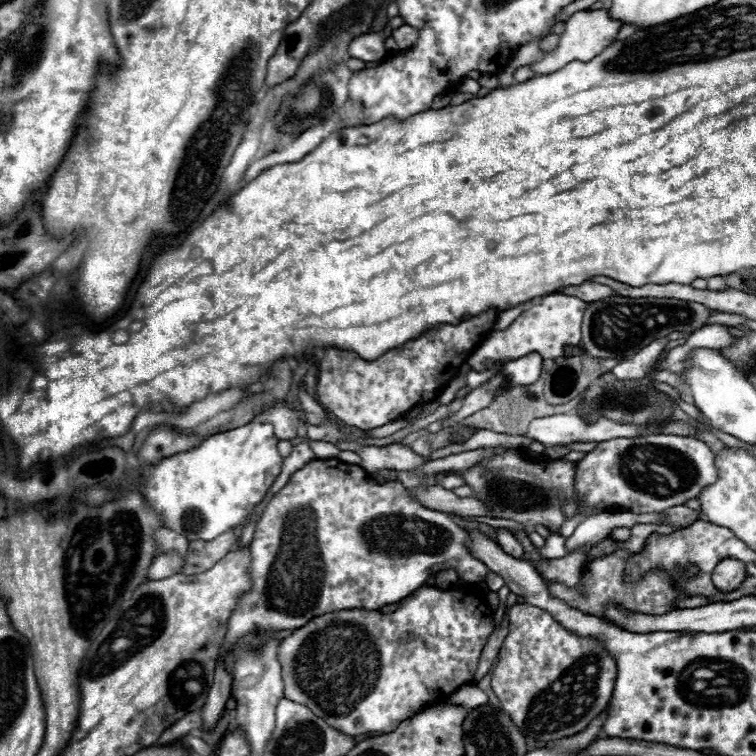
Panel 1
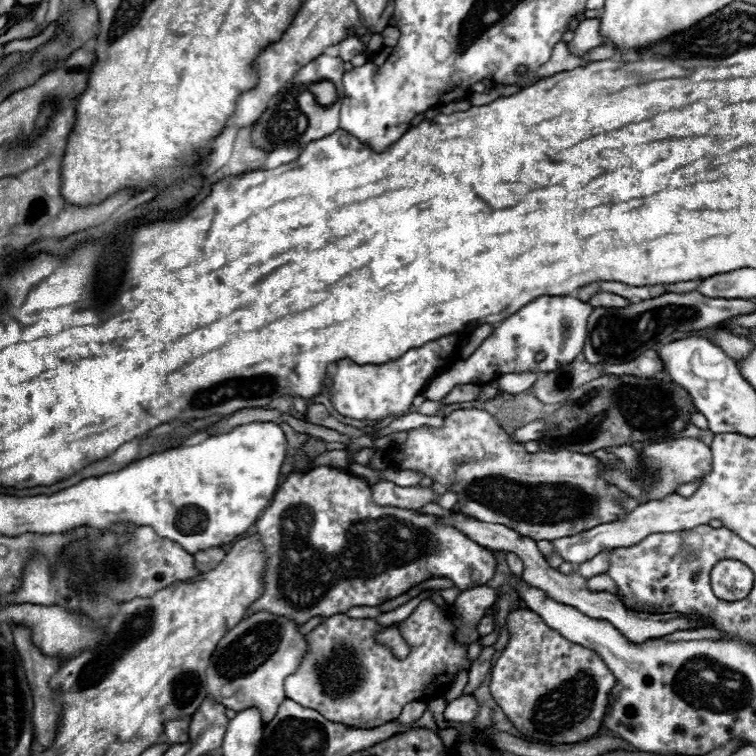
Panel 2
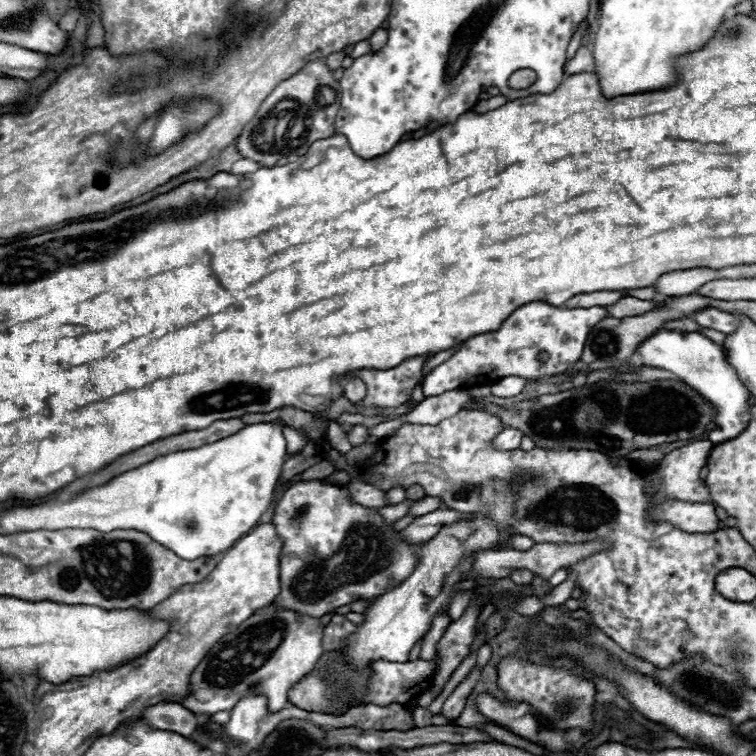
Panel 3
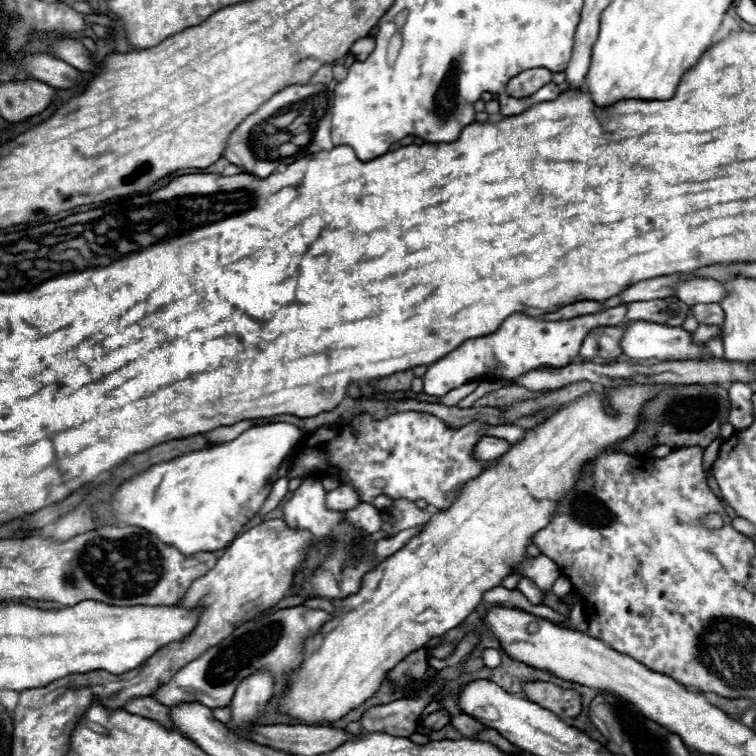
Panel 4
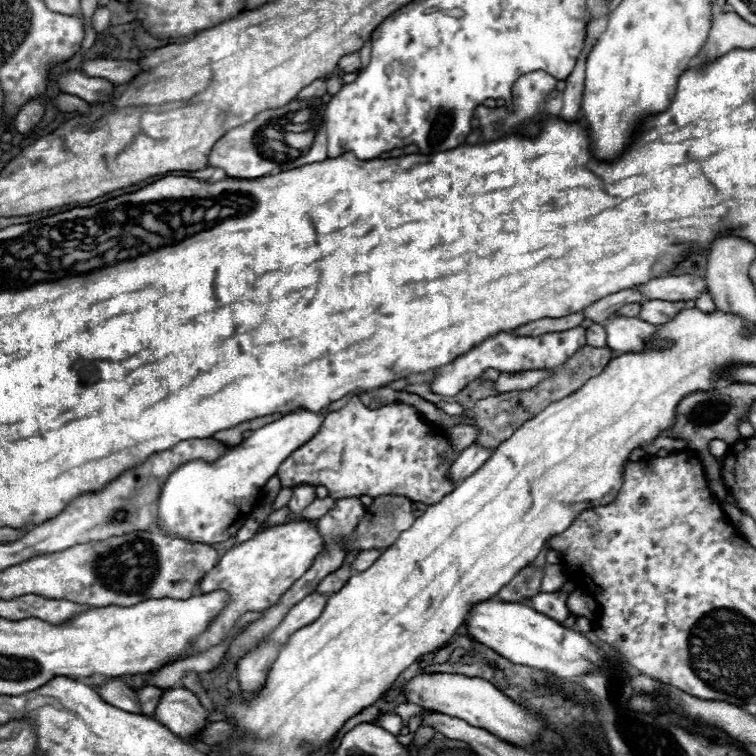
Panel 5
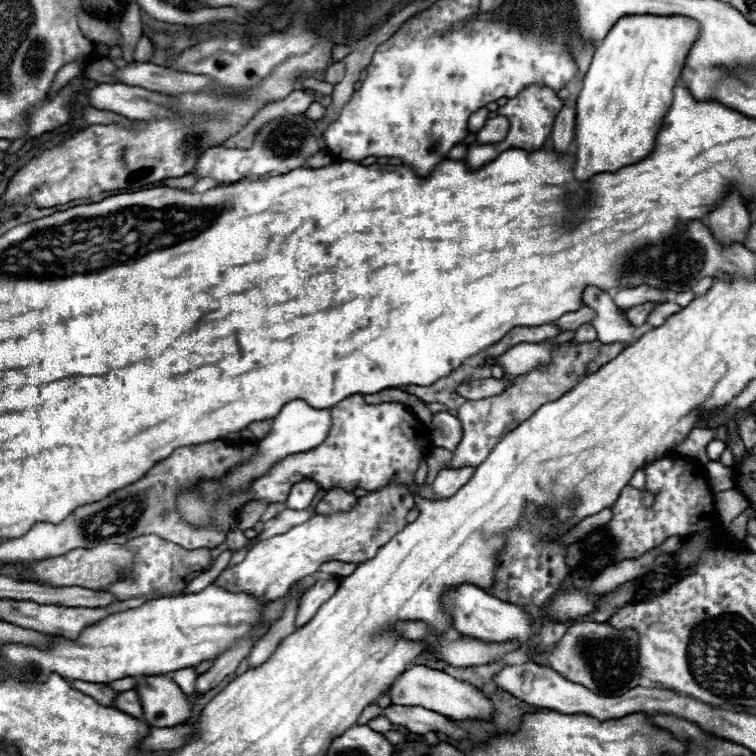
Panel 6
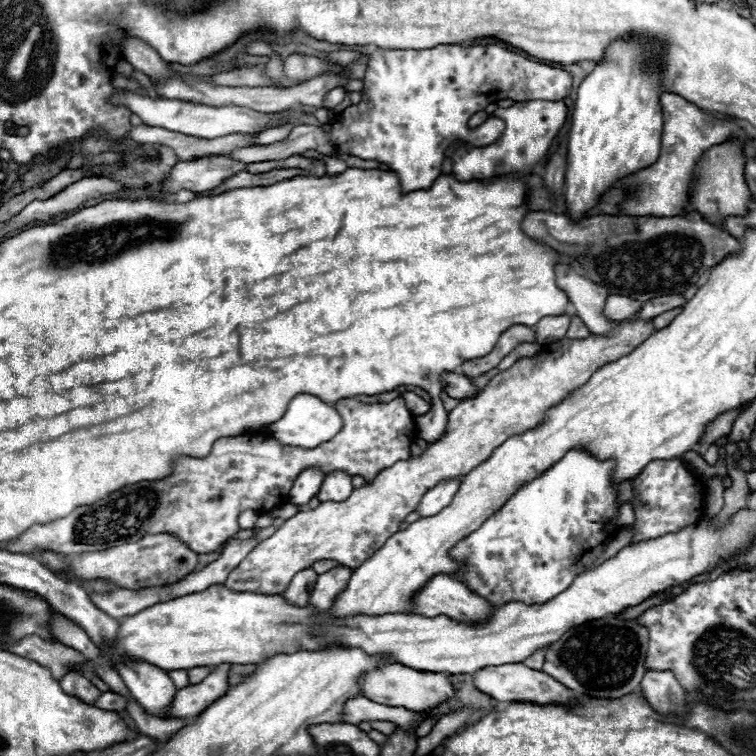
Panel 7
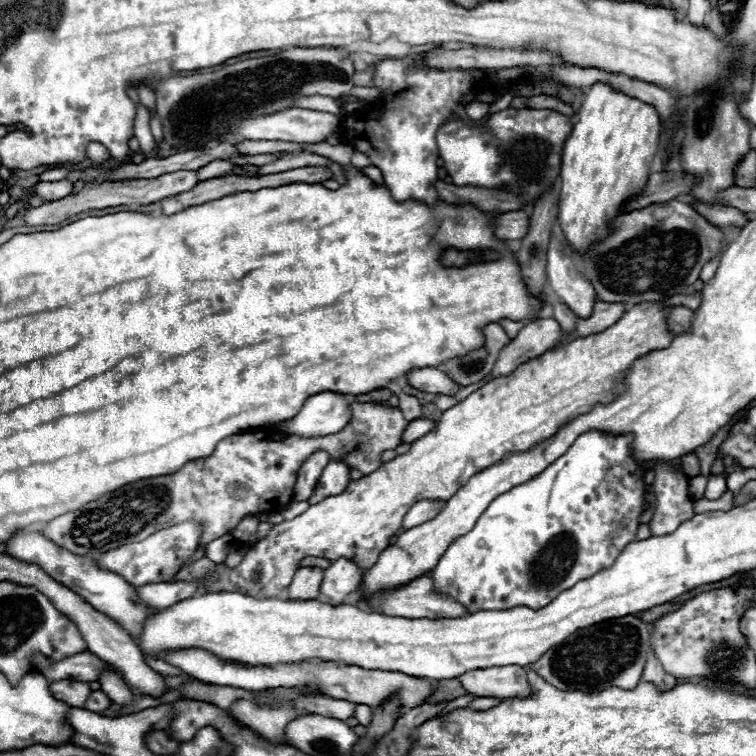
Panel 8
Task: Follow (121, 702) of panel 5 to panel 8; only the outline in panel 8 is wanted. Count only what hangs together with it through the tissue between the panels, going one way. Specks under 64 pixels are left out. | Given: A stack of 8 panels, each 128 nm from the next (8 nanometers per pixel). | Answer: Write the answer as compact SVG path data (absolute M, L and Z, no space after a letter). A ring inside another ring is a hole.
M56 680L50 682L50 694L56 700L62 700L74 708L82 708L86 698L90 696L90 688L86 682L76 682L76 680Z

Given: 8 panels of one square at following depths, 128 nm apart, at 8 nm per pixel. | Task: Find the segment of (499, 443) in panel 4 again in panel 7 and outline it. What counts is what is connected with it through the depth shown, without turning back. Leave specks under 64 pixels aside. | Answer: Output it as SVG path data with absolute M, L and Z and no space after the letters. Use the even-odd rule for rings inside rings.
M460 478L450 480L450 482L440 482L440 484L434 486L432 490L428 490L428 492L422 496L422 500L418 502L418 508L416 508L416 510L420 512L420 516L422 516L422 518L434 516L434 514L438 514L442 508L446 508L446 506L452 502L458 486L460 486Z

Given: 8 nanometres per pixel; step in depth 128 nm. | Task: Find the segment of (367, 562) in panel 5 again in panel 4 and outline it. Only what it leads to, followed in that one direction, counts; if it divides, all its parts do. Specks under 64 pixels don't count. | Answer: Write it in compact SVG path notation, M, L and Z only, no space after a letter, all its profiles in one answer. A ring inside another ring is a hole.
M418 526L418 528L408 528L408 530L402 530L400 534L396 534L394 538L384 538L384 540L378 540L376 544L374 544L374 558L378 558L378 560L384 560L384 558L388 558L388 556L392 556L394 552L398 552L414 534L418 534L418 530L420 530L422 526Z

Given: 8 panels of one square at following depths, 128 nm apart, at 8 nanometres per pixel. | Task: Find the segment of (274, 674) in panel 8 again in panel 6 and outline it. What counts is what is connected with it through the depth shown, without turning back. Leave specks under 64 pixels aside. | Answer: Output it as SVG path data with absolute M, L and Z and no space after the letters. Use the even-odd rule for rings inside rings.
M412 666L404 670L388 692L392 704L422 704L422 708L434 708L434 712L442 712L442 716L450 716L454 720L464 718L490 718L492 704L484 698L480 690L470 686L468 682L456 680L442 670L434 670L428 666Z

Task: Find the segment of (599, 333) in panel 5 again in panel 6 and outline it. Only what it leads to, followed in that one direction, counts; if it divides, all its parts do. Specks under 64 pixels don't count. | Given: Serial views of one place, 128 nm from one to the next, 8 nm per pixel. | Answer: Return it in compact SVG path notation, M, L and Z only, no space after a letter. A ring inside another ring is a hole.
M582 324L582 328L578 328L574 332L574 342L592 342L596 340L596 330L590 326L590 324Z

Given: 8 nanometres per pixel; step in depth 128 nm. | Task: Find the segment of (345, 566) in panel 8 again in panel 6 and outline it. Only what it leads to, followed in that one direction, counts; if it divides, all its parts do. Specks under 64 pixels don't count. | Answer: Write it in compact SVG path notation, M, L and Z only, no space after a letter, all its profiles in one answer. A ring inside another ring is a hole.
M328 576L318 580L312 588L308 588L304 592L304 596L300 598L298 604L298 616L296 616L296 626L304 626L306 622L310 622L314 618L314 614L318 612L318 608L338 590L342 576Z

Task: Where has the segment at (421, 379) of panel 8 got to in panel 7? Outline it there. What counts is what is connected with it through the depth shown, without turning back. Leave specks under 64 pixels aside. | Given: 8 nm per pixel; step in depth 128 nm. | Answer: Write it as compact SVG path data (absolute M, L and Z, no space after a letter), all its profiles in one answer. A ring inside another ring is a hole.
M444 372L440 376L440 384L450 398L464 400L464 398L470 398L476 394L476 388L470 384L470 380L462 374L456 374L456 372Z

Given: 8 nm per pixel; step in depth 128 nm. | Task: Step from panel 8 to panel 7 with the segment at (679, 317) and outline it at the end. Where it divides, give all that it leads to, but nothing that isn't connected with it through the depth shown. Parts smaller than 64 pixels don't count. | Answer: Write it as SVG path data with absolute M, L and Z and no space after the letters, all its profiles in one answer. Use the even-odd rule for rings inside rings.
M674 308L674 310L668 310L668 312L660 314L660 316L656 316L652 322L654 322L656 330L662 330L662 328L666 328L678 314L680 314L680 308Z

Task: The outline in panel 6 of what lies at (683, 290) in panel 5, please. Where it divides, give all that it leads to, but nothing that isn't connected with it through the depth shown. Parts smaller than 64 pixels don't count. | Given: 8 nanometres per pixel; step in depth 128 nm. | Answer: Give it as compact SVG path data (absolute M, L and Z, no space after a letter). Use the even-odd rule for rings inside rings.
M648 286L624 288L624 290L618 290L614 294L614 304L622 312L626 312L626 308L634 308L638 304L658 302L658 300L666 300L666 292L664 290L656 290L656 288L648 288Z

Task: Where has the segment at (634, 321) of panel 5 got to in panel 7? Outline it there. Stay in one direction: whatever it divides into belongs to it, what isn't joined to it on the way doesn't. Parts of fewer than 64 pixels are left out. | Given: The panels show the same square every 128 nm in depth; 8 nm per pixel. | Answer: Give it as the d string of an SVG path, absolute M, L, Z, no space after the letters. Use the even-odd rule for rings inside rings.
M556 264L556 284L562 288L574 306L576 314L582 318L586 328L592 334L606 334L614 322L606 320L602 310L608 298L608 292L602 286L596 286L592 280L578 274L572 264Z

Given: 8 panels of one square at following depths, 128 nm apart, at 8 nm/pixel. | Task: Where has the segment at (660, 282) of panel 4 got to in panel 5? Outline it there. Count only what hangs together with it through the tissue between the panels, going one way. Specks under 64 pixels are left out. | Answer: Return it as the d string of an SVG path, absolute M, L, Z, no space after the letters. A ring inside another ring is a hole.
M628 288L628 290L620 290L616 294L610 294L590 306L586 306L582 312L586 312L586 320L592 320L596 324L600 324L602 320L606 320L610 314L614 314L618 308L622 308L624 304L630 304L630 302L644 302L646 298L636 292L634 288Z

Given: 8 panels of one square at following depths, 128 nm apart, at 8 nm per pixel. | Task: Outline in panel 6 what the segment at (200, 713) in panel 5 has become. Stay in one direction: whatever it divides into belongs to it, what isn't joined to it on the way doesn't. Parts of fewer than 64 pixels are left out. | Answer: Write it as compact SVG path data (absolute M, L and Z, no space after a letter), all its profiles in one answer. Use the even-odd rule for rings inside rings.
M138 676L134 692L142 700L144 720L156 728L172 728L184 724L192 716L192 704L178 684L164 676Z

